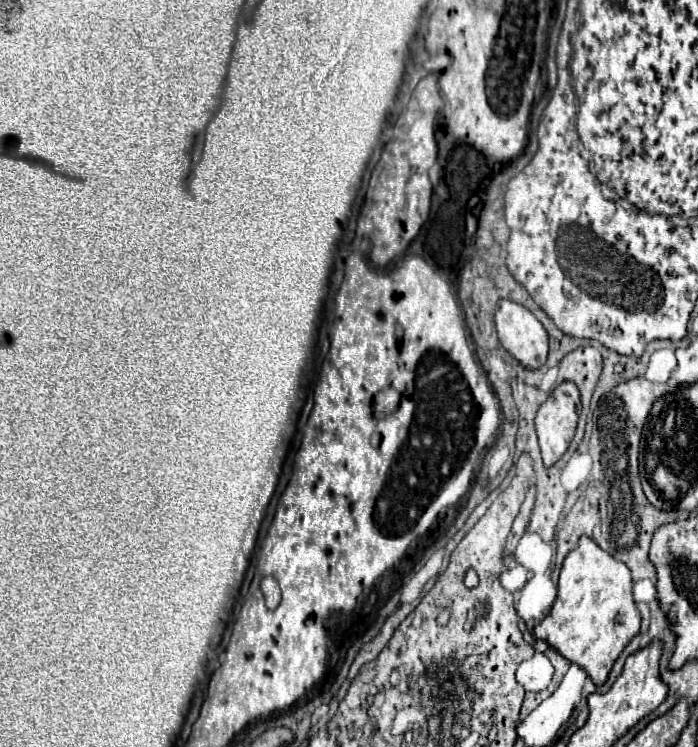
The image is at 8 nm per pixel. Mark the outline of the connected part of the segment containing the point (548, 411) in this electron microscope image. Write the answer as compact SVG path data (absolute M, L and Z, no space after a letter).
M562 382L536 414L536 432L546 466L552 466L568 450L580 416L580 392L574 382Z

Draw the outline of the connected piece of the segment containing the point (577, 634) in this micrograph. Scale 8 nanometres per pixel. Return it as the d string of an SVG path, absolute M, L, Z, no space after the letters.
M582 536L578 546L566 556L562 570L560 570L560 582L558 582L558 596L550 610L550 614L534 626L534 636L540 640L546 640L552 648L556 648L564 658L568 658L572 664L582 666L592 682L596 686L602 686L616 662L616 658L622 654L626 644L638 634L640 630L640 612L636 608L636 602L632 598L632 576L624 562L610 556L606 550L602 550L592 538Z

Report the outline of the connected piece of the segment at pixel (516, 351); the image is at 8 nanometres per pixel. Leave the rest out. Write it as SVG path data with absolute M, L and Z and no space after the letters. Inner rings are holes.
M500 300L494 320L502 346L522 366L536 370L546 364L548 334L528 308L512 300Z

